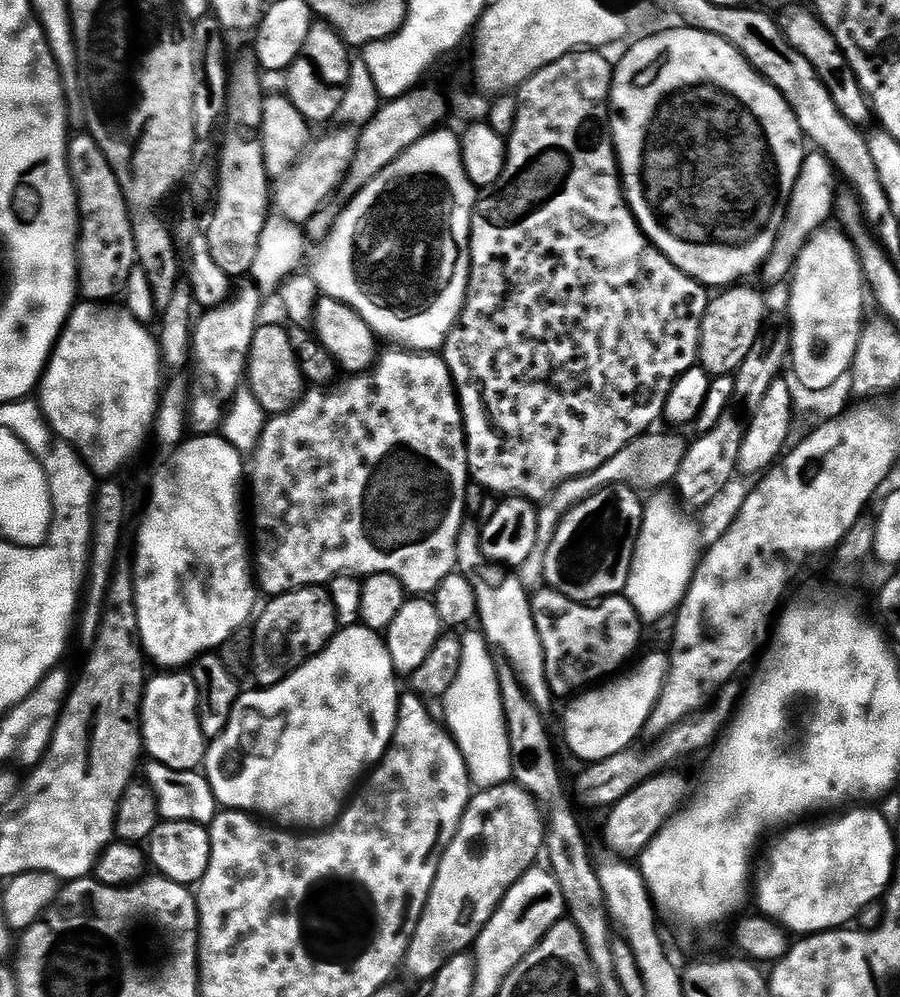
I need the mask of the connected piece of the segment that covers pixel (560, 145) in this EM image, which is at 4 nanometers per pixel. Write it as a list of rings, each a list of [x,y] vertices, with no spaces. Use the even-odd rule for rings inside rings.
[[[577,50],[558,58],[558,62],[550,62],[550,66],[542,66],[538,74],[530,77],[525,84],[521,84],[518,89],[517,116],[513,124],[513,130],[506,137],[506,147],[508,156],[504,159],[504,173],[500,176],[499,184],[495,185],[487,193],[485,198],[477,199],[476,208],[472,211],[472,229],[470,230],[470,242],[468,249],[472,255],[472,275],[468,281],[468,296],[464,300],[464,310],[460,313],[458,321],[459,330],[448,333],[448,342],[442,349],[442,355],[448,361],[448,367],[452,369],[452,379],[456,381],[459,391],[472,392],[477,388],[480,391],[480,400],[484,403],[484,412],[488,416],[465,415],[464,433],[468,435],[468,467],[474,473],[474,480],[484,488],[489,488],[492,492],[504,492],[500,494],[519,494],[533,502],[544,502],[555,492],[557,485],[564,480],[583,476],[584,474],[596,471],[608,460],[618,455],[624,448],[630,446],[632,442],[644,435],[651,429],[652,423],[658,421],[664,415],[666,398],[674,386],[674,382],[686,370],[697,367],[700,359],[700,331],[702,330],[702,318],[708,309],[710,292],[705,285],[699,284],[693,276],[687,276],[678,266],[674,266],[670,261],[652,245],[644,231],[640,229],[640,223],[636,220],[636,215],[628,206],[628,201],[624,198],[624,185],[620,178],[620,169],[616,158],[616,148],[612,145],[612,133],[610,131],[610,97],[612,95],[612,74],[614,71],[613,61],[608,61],[604,57],[605,53],[600,50]]]

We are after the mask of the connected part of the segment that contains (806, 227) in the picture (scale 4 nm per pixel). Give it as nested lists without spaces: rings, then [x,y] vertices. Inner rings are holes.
[[[807,153],[804,157],[803,168],[799,172],[798,182],[791,192],[788,203],[788,216],[780,228],[779,236],[775,240],[774,248],[765,260],[760,276],[768,284],[784,283],[789,279],[791,272],[796,267],[797,258],[801,250],[809,245],[812,234],[833,215],[836,193],[834,194],[834,178],[836,174],[827,155]]]

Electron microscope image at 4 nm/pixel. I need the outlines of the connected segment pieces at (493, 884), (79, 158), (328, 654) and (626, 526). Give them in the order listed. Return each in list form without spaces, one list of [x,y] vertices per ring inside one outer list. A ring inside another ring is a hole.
[[[509,782],[477,791],[468,803],[460,828],[454,834],[446,854],[442,854],[430,898],[408,947],[406,968],[420,976],[421,981],[431,981],[451,956],[467,953],[475,945],[478,934],[486,922],[490,922],[496,907],[504,901],[505,894],[514,886],[514,882],[518,882],[518,878],[522,878],[522,874],[539,861],[536,859],[542,856],[546,848],[546,816],[544,820],[532,796],[535,795],[529,789]]]
[[[87,134],[71,137],[68,146],[68,168],[72,172],[72,184],[76,188],[76,203],[80,210],[80,227],[78,229],[78,292],[85,301],[108,302],[125,291],[132,272],[137,271],[136,243],[132,219],[128,217],[128,207],[122,194],[122,186],[98,142]]]
[[[353,626],[341,627],[320,653],[311,656],[304,665],[295,668],[285,680],[278,682],[273,688],[260,688],[255,690],[256,692],[241,691],[240,697],[236,699],[234,710],[230,714],[230,722],[226,730],[222,730],[222,734],[209,743],[208,753],[205,754],[202,765],[203,775],[207,776],[214,790],[217,805],[224,810],[246,812],[260,818],[267,818],[273,825],[284,830],[299,830],[304,834],[312,834],[317,830],[331,828],[340,819],[350,793],[357,787],[356,779],[375,768],[384,759],[388,747],[392,744],[392,736],[396,733],[396,715],[400,709],[402,695],[402,688],[396,685],[396,679],[398,679],[398,673],[388,653],[385,637],[372,628]]]
[[[631,483],[600,488],[561,518],[544,564],[543,579],[551,587],[581,602],[599,602],[623,593],[644,521],[645,501],[635,491],[640,493]]]

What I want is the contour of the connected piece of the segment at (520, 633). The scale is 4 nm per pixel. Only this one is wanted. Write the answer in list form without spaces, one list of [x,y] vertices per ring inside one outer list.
[[[465,522],[460,527],[456,539],[456,563],[458,571],[474,586],[476,591],[476,611],[478,624],[493,641],[504,647],[507,659],[516,670],[523,688],[541,708],[552,702],[548,679],[546,678],[546,662],[542,650],[542,638],[538,634],[538,626],[534,622],[532,602],[529,589],[524,588],[519,575],[511,576],[507,567],[501,566],[484,557],[484,541],[479,523]]]

